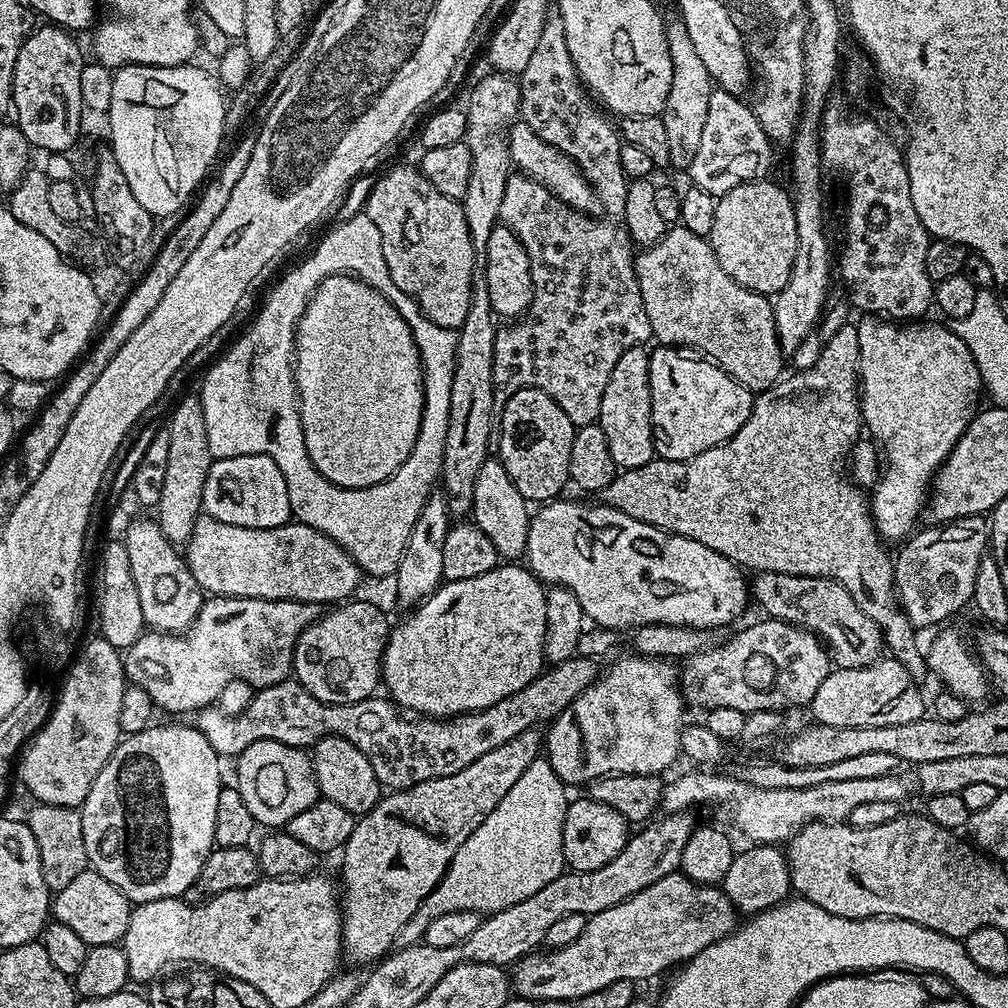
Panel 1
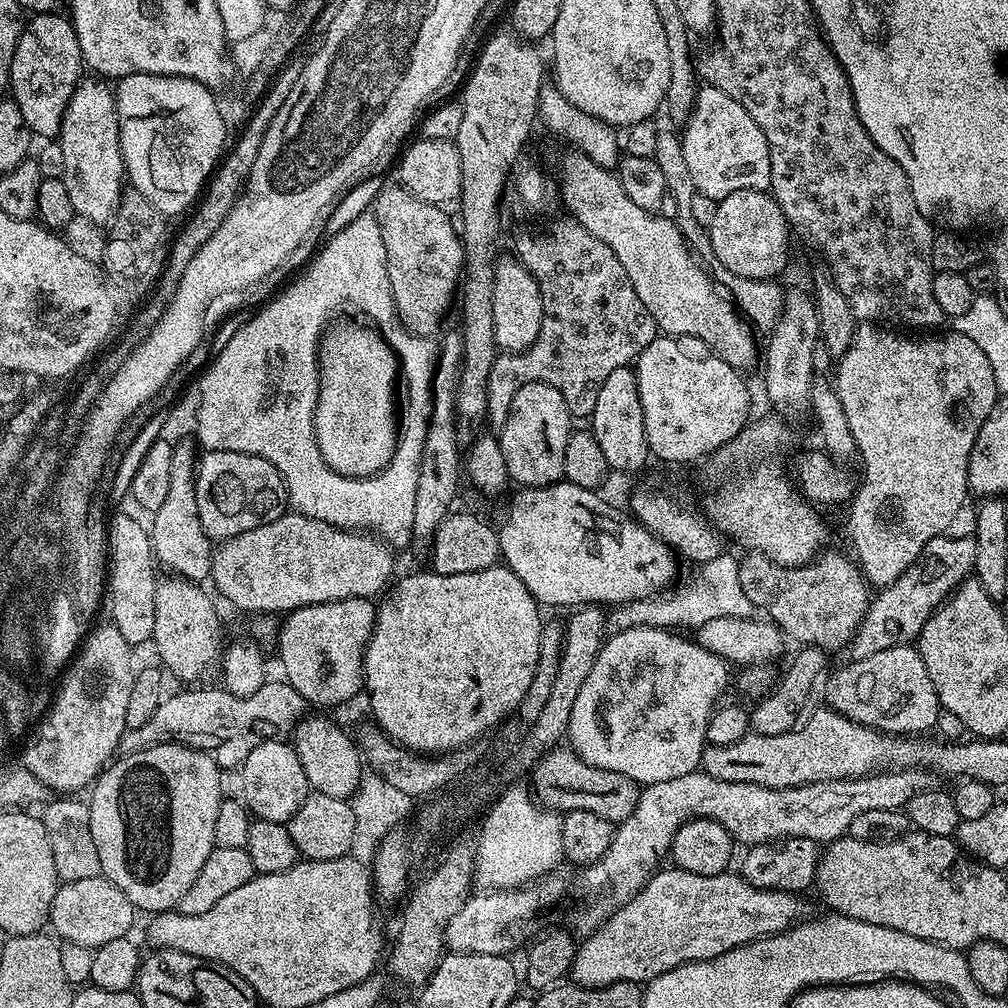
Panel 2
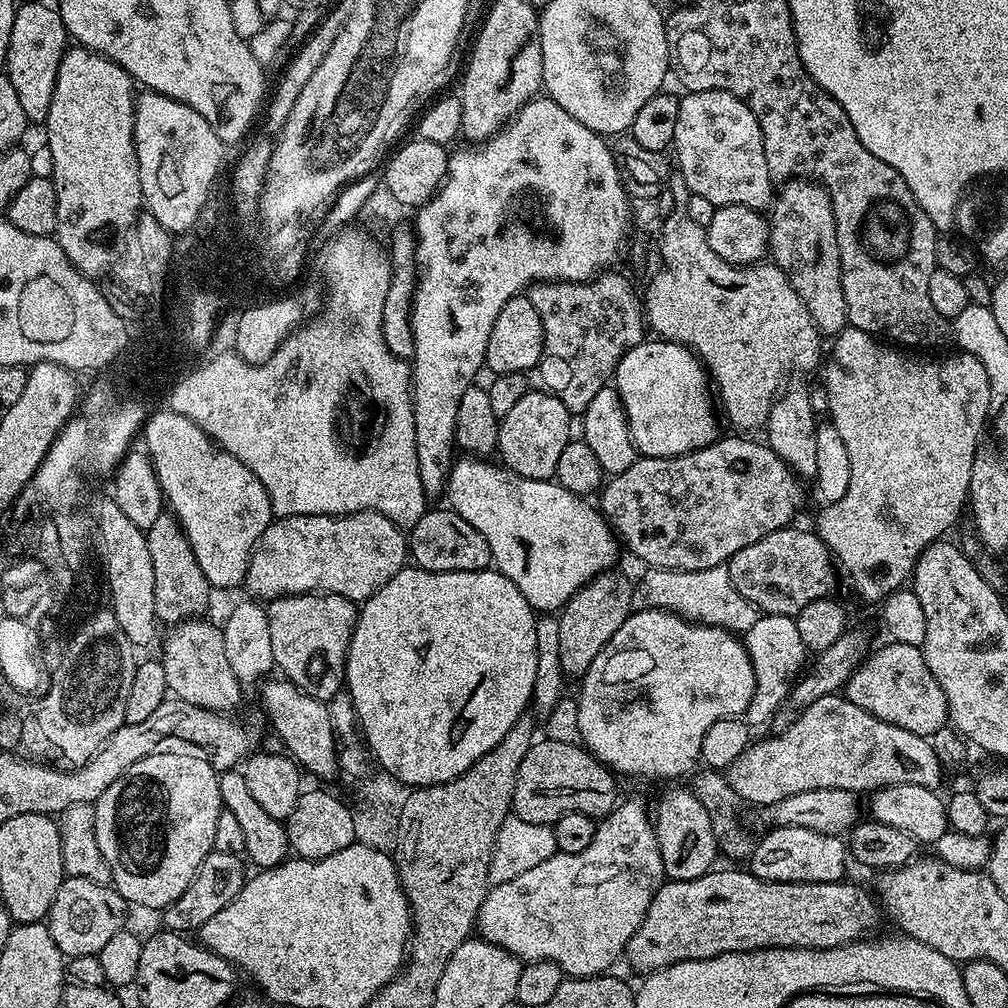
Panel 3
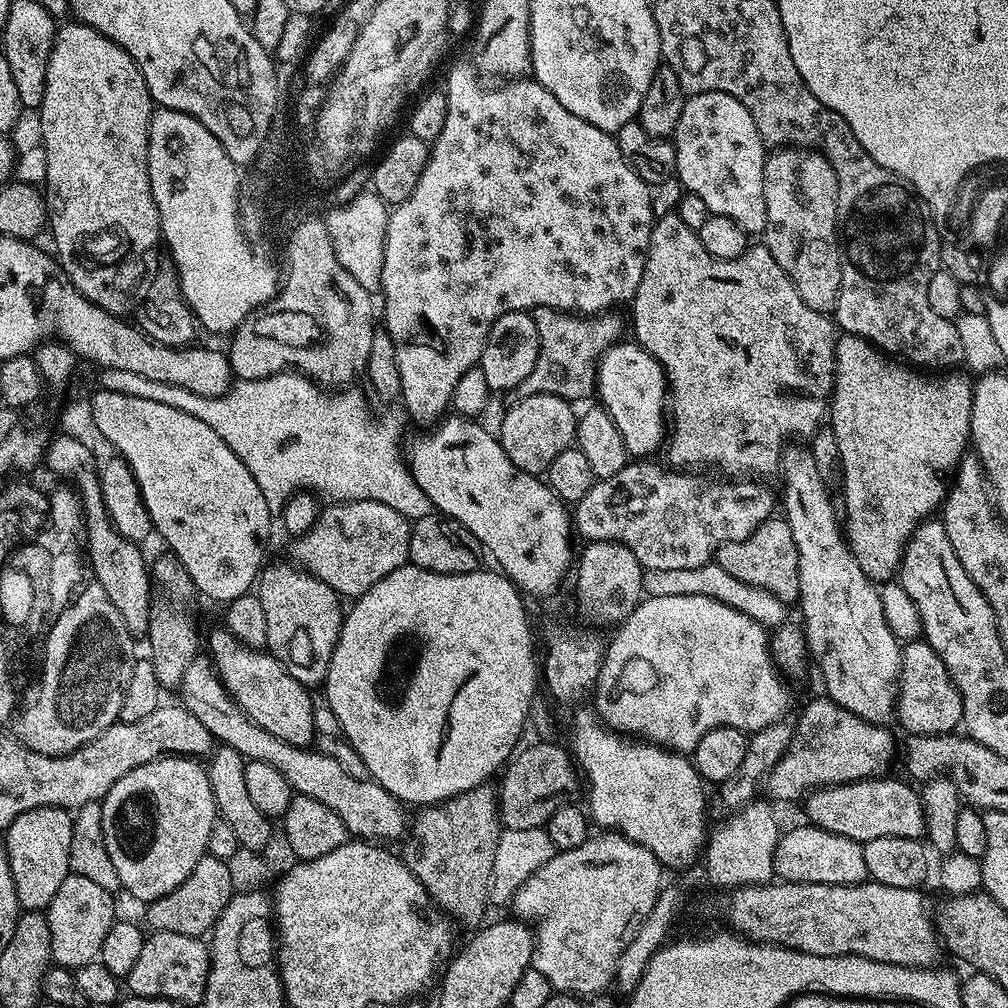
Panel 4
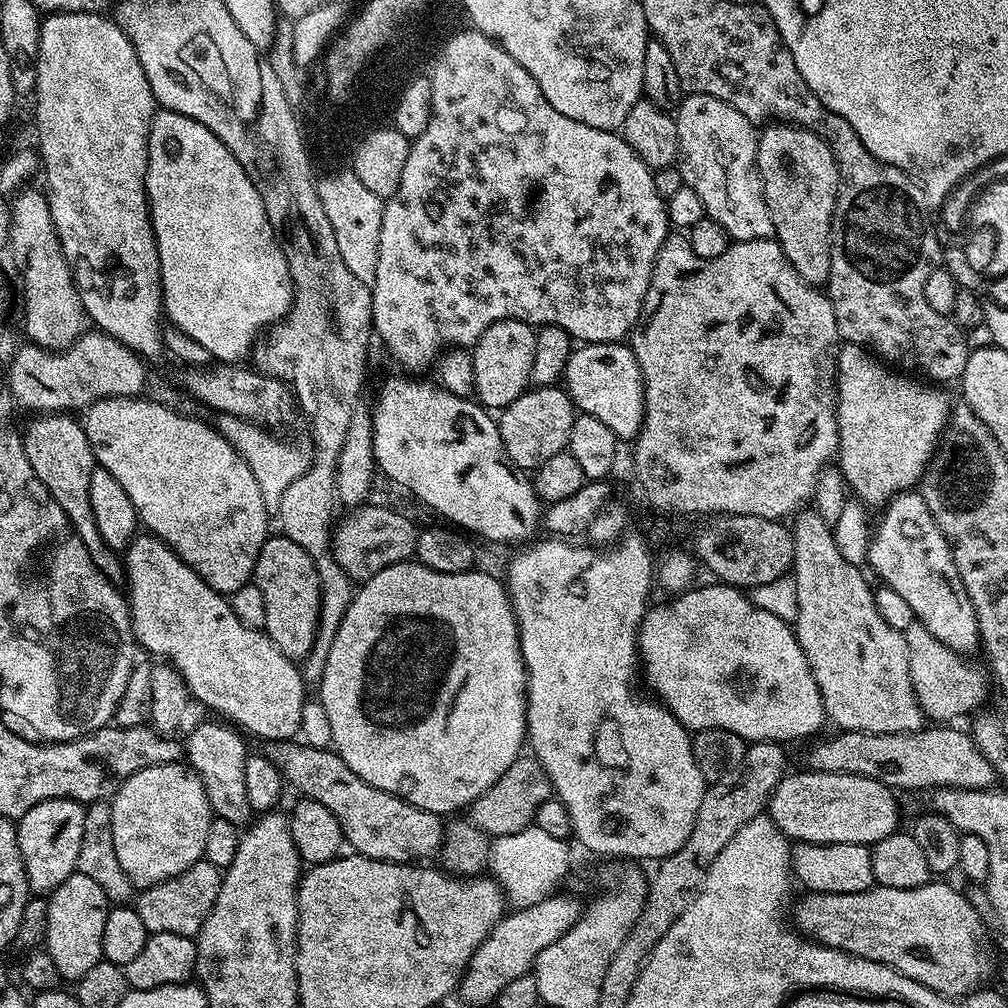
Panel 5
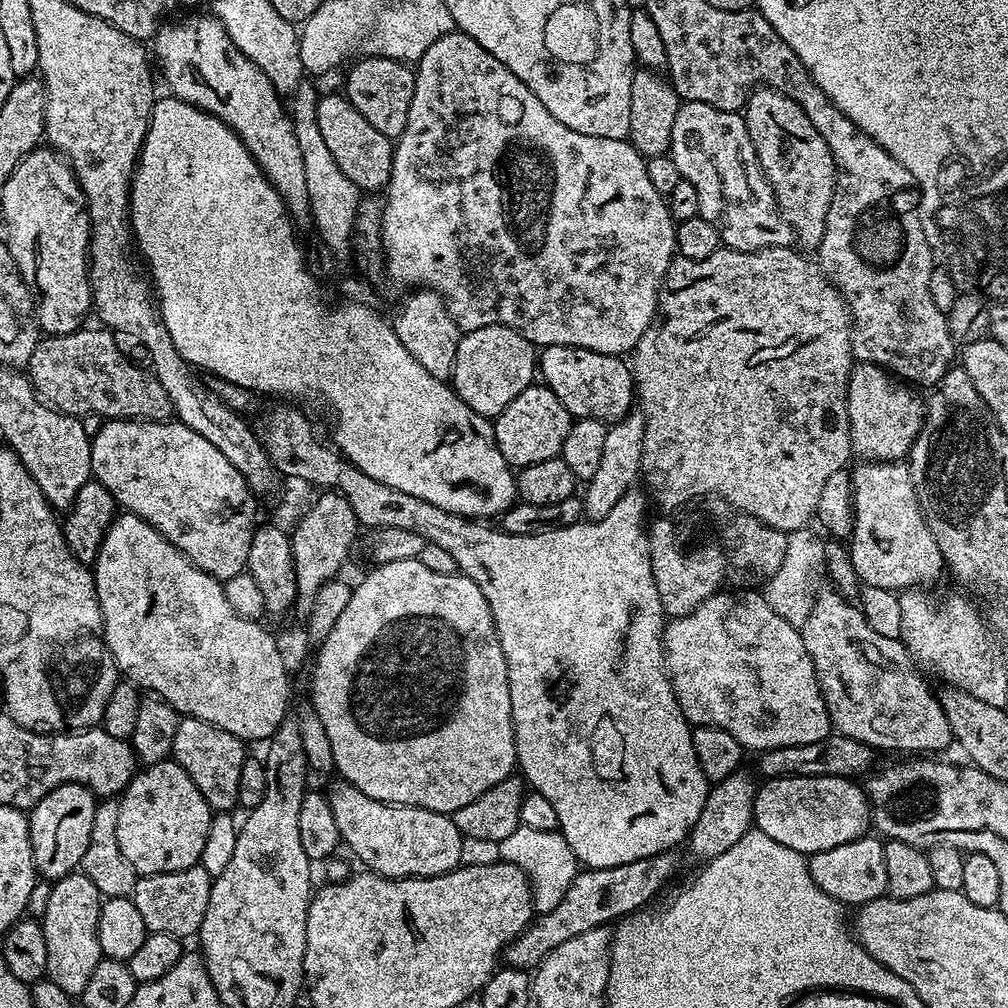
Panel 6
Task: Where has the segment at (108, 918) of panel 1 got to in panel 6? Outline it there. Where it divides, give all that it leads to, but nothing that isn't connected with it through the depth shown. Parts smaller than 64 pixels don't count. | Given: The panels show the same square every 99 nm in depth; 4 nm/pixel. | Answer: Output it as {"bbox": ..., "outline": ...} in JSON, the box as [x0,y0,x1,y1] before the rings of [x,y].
{"bbox":[42,871,102,998],"outline":[[[83,871],[71,872],[55,881],[50,890],[50,902],[46,902],[46,914],[42,917],[46,938],[47,979],[73,998],[83,997],[86,982],[94,974],[94,966],[101,960],[98,946],[98,914],[102,897],[98,886],[84,876]]]}

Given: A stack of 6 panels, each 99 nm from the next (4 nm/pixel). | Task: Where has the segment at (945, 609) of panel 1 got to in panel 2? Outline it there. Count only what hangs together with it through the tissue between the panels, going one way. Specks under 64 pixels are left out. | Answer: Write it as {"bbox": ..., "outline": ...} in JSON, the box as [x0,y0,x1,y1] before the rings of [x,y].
{"bbox":[846,534,975,660],"outline":[[[952,534],[930,538],[915,562],[893,584],[879,589],[869,599],[866,614],[846,649],[847,659],[861,660],[870,658],[870,654],[878,654],[878,650],[890,650],[899,644],[911,645],[936,609],[969,579],[974,566],[975,545],[971,535],[960,536],[957,540]]]}

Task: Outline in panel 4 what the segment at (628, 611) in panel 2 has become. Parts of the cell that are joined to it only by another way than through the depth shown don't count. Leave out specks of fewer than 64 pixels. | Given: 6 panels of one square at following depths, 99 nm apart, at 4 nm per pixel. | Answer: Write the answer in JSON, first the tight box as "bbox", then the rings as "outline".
{"bbox":[644,562,789,630],"outline":[[[714,562],[703,564],[694,570],[647,570],[644,574],[644,591],[648,596],[658,598],[666,598],[674,594],[698,594],[706,598],[714,598],[718,602],[726,602],[726,606],[734,606],[734,610],[742,610],[746,618],[754,618],[754,622],[769,630],[777,629],[789,619],[789,605],[774,598],[770,590],[762,590],[758,586],[738,582],[738,578],[734,578]]]}

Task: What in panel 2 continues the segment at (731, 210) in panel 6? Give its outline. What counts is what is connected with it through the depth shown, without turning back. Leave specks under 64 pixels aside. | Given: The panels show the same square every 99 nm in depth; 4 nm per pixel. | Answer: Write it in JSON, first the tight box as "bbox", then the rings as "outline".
{"bbox":[680,86,770,202],"outline":[[[700,86],[696,90],[696,101],[692,113],[683,121],[684,137],[680,140],[680,152],[684,155],[684,168],[692,179],[691,187],[699,195],[709,196],[717,202],[734,194],[734,190],[758,190],[759,192],[770,189],[770,150],[766,146],[766,134],[758,130],[758,122],[746,114],[746,106],[721,88]]]}

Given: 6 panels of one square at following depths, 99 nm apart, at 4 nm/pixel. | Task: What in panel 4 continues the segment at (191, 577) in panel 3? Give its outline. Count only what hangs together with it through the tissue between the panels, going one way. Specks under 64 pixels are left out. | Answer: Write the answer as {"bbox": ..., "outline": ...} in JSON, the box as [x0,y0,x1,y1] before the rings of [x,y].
{"bbox":[146,554,198,689],"outline":[[[163,554],[150,564],[150,575],[154,585],[152,609],[150,610],[150,626],[146,643],[152,647],[150,659],[154,666],[154,674],[158,674],[161,689],[179,689],[182,678],[190,666],[190,662],[198,655],[196,649],[196,616],[192,613],[192,599],[198,593],[188,571],[177,562],[175,556]]]}

